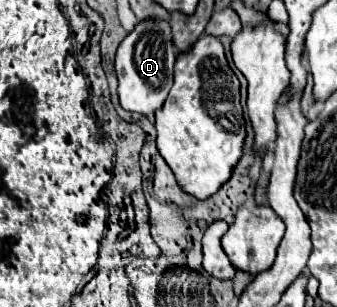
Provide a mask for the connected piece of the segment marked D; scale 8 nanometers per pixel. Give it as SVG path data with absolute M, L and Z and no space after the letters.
M145 18L135 24L135 28L121 40L115 54L115 72L119 78L119 102L125 110L149 116L163 106L173 86L173 62L177 58L177 52L179 50L173 44L169 20Z

